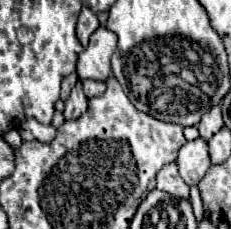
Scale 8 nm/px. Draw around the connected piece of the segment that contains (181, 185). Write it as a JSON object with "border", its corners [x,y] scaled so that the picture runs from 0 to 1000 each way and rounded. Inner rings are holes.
{"border":[[[723,716],[688,742],[680,821],[706,838],[732,838],[732,856],[818,865],[818,812],[784,786],[784,769],[766,751],[766,716]]]}

